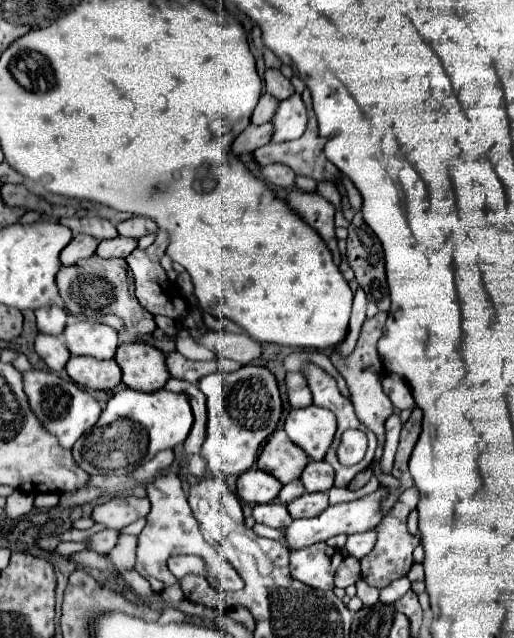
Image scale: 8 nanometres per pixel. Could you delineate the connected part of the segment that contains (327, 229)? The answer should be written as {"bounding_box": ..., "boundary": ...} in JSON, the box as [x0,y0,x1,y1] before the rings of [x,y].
{"bounding_box":[287,191,341,265],"boundary":[[[291,191],[287,197],[287,203],[305,219],[307,225],[311,225],[323,237],[323,241],[333,253],[335,265],[339,265],[341,253],[337,249],[337,237],[335,237],[335,225],[333,225],[333,215],[335,215],[333,203],[321,195],[299,193],[299,191]]]}

